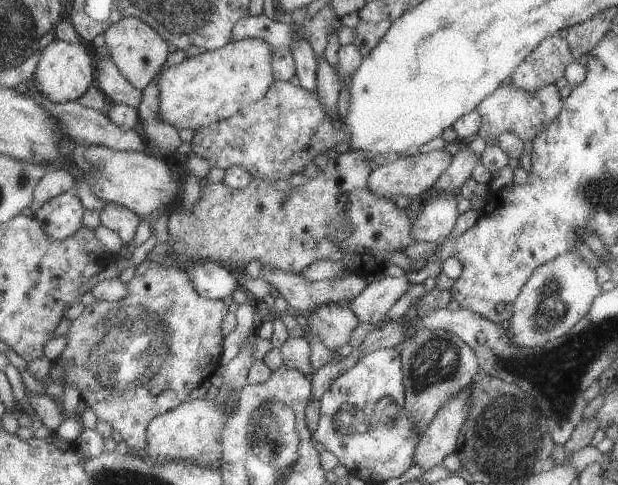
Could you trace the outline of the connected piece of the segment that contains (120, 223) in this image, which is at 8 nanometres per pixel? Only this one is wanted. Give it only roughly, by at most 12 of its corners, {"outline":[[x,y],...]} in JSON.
{"outline":[[105,203],[100,224],[123,243],[132,240],[138,215],[123,205]]}

